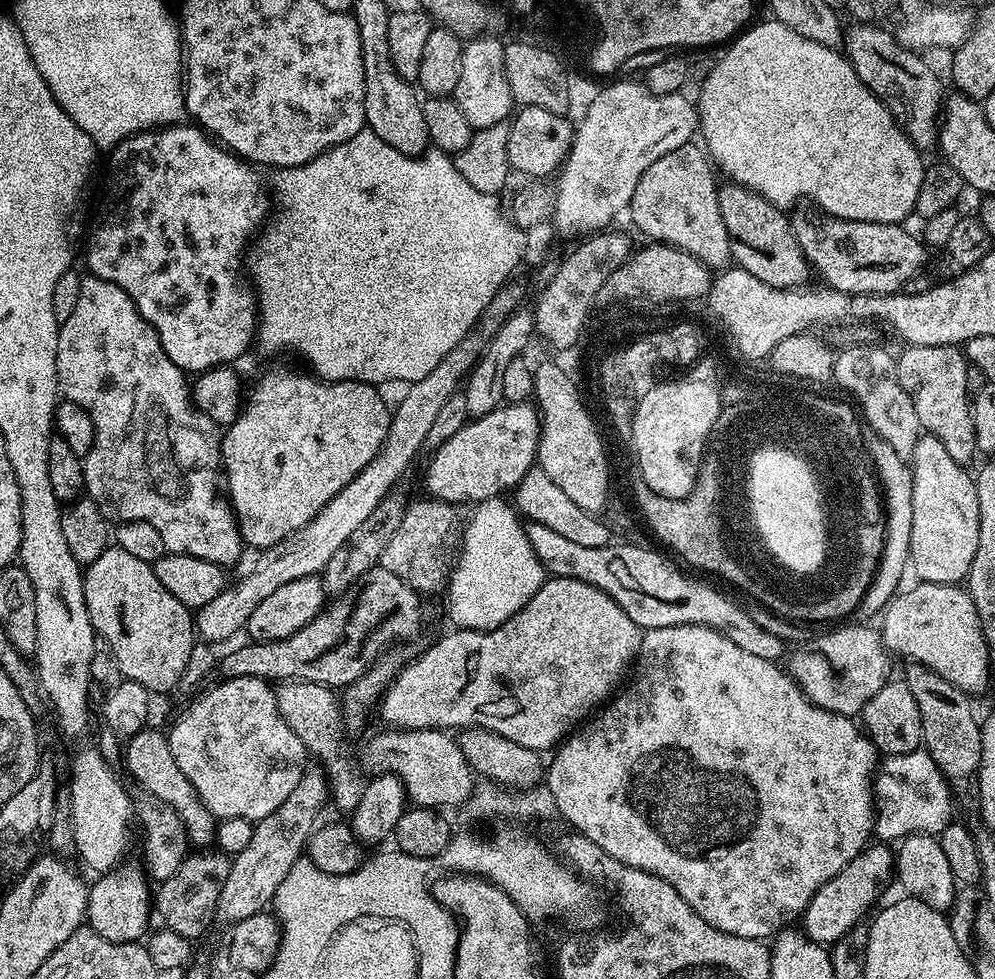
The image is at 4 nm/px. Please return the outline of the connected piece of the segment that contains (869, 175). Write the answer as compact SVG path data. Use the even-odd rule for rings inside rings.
M768 18L765 24L755 24L753 23L747 30L741 31L723 49L723 51L725 50L724 57L720 56L717 59L714 68L698 85L700 97L695 97L694 100L698 117L698 132L701 137L704 135L705 141L703 140L703 143L706 145L706 151L711 163L719 171L721 168L728 175L727 179L731 183L740 184L743 188L749 188L750 191L757 192L759 196L769 200L771 204L776 204L779 208L785 210L791 209L793 205L800 202L795 202L795 200L800 200L803 196L809 196L812 199L809 201L819 208L821 212L826 212L829 216L846 218L847 220L900 224L904 222L908 215L911 217L916 211L918 186L922 186L926 160L920 157L923 156L921 149L913 144L905 130L892 116L890 110L863 84L862 79L858 78L854 66L844 52L822 46L810 38L802 38L802 34L794 34L794 30L790 30L790 26L781 24L775 18Z

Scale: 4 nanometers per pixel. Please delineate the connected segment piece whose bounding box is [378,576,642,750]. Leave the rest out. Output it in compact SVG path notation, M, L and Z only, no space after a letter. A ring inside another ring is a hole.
M553 576L545 579L544 585L532 595L530 602L526 602L526 606L522 606L522 610L518 610L513 614L506 623L499 624L496 628L491 628L489 632L452 630L449 636L444 636L437 644L430 645L421 656L419 653L415 659L405 664L404 667L400 669L399 674L392 679L391 684L389 684L386 691L384 691L384 695L381 696L378 701L378 712L380 708L381 718L388 723L385 725L392 730L403 730L406 728L410 730L418 730L419 728L438 728L441 730L485 728L491 732L502 734L502 738L510 738L510 742L518 742L518 746L526 746L527 748L537 750L545 750L544 748L552 750L555 749L577 725L587 721L589 717L617 691L618 685L625 679L630 665L635 661L636 655L640 653L641 635L642 629L634 622L630 622L630 618L627 617L626 612L602 590L598 590L578 578Z

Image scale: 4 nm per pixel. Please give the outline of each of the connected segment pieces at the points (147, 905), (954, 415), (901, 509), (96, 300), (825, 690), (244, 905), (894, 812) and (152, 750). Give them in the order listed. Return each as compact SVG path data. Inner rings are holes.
M129 862L121 863L115 870L103 873L103 875L97 879L100 881L98 881L96 885L93 883L88 890L88 915L86 917L87 927L93 928L94 931L96 931L102 938L106 938L110 942L118 942L119 944L131 944L133 942L139 941L141 939L140 935L142 935L143 932L148 928L148 915L153 915L154 912L154 900L150 895L150 888L148 892L148 884L150 885L150 880L146 875L145 869L141 867L139 863L137 863L137 865L128 863Z
M951 344L942 346L905 347L904 353L896 356L898 382L902 382L902 390L914 402L914 414L918 414L921 429L927 435L938 438L942 446L950 453L954 462L968 466L978 456L972 409L970 407L970 388L968 392L968 372L970 364L963 351Z
M863 427L863 438L868 446L868 453L873 460L873 467L877 473L877 479L884 491L885 501L885 535L882 558L876 568L875 577L872 579L862 602L859 604L856 614L859 619L867 620L874 615L876 617L887 607L889 601L897 595L904 572L907 573L911 556L909 554L911 523L913 522L913 476L911 465L896 450L891 449L878 438L875 431L869 427Z
M88 274L81 279L80 289L78 290L78 302L75 303L74 312L70 315L70 318L65 320L64 324L60 326L60 333L58 334L58 358L56 359L56 377L60 383L60 392L62 393L63 399L74 402L78 406L82 406L82 410L86 410L86 414L90 414L90 422L94 422L94 446L90 446L90 450L82 458L84 461L84 490L87 496L87 499L93 500L98 506L98 510L104 515L105 520L109 522L123 522L125 520L141 520L142 522L150 522L150 526L154 526L154 530L158 530L158 534L162 534L162 542L164 543L165 549L169 553L177 552L183 556L193 556L194 558L202 558L206 562L214 562L221 566L229 566L240 556L240 548L242 549L242 541L240 538L240 525L236 523L236 514L232 511L231 503L223 495L220 496L216 493L216 476L218 480L218 473L222 468L222 461L220 458L220 441L222 439L221 429L212 421L211 418L197 412L195 404L192 402L192 393L190 391L190 380L186 373L181 370L178 366L174 366L170 362L170 358L162 350L162 344L158 338L156 331L150 326L150 322L146 322L138 314L138 310L134 306L132 300L125 292L120 289L118 286L114 286L110 282L106 282L102 278Z
M855 622L849 628L836 628L833 635L814 640L810 646L797 647L786 660L786 671L795 680L806 698L822 710L859 717L864 707L878 690L890 680L888 659L890 653L875 627L863 628L863 623Z
M308 770L298 786L290 790L290 798L286 798L286 802L282 802L274 814L266 814L266 818L255 821L248 845L242 849L242 854L231 857L226 882L222 882L222 894L218 894L216 920L222 922L221 925L242 922L242 918L250 918L271 905L282 878L286 878L294 862L305 855L308 838L321 819L319 816L324 803L327 805L329 800L327 775L320 770Z
M923 747L912 753L885 755L874 773L875 839L899 842L915 832L936 836L946 825L953 823L952 796L953 789L943 776L934 774L932 756Z
M145 726L140 732L129 737L123 746L125 746L124 764L128 767L129 774L136 776L135 783L166 802L178 814L191 847L209 847L215 841L218 821L198 798L197 791L182 774L182 770L178 770L174 754L170 754L167 735L152 726Z

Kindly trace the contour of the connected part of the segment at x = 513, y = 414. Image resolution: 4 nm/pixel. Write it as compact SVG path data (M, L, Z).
M505 403L490 414L469 419L453 436L428 459L428 473L424 476L424 484L428 487L427 495L433 500L444 500L453 506L471 505L473 502L489 500L492 496L503 497L511 493L516 483L537 463L541 416L531 403Z

